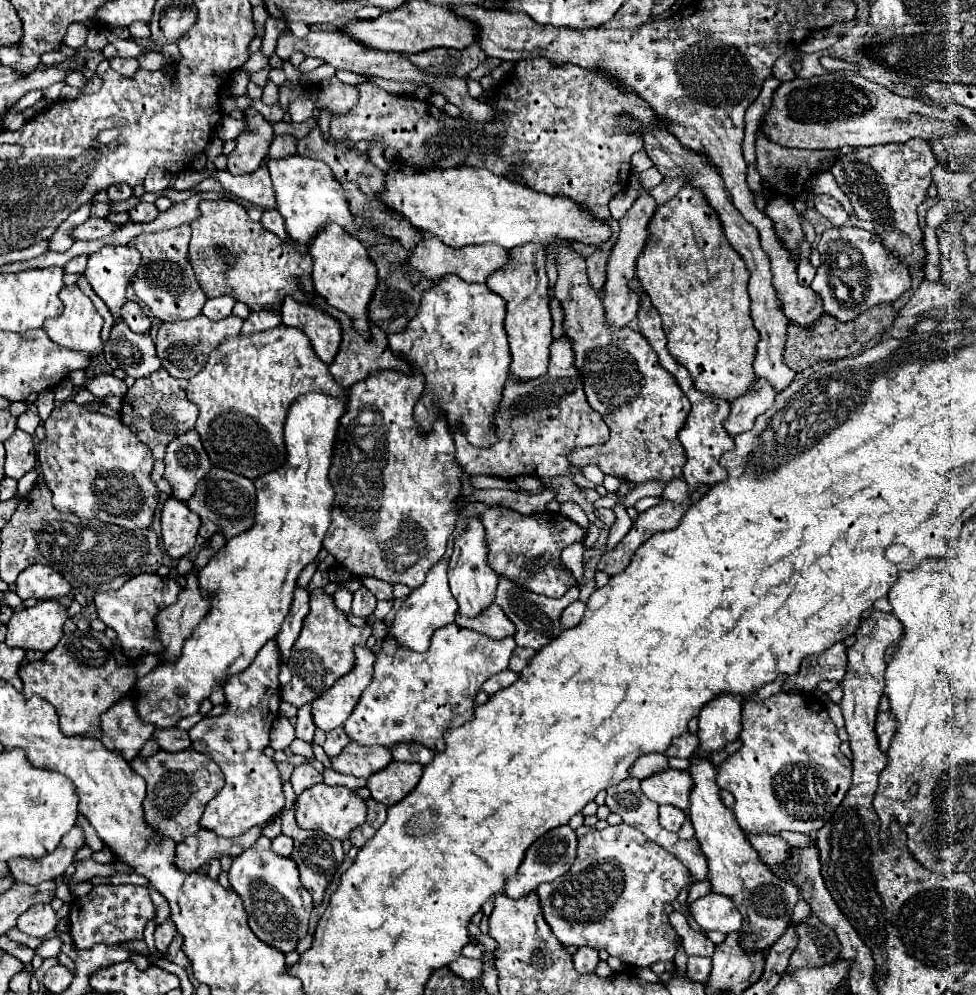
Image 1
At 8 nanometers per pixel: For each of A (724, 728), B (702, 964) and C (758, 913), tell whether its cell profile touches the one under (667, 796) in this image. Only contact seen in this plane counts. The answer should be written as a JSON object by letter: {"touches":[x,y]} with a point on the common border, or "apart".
{"A":"apart","B":"apart","C":{"touches":[690,790]}}

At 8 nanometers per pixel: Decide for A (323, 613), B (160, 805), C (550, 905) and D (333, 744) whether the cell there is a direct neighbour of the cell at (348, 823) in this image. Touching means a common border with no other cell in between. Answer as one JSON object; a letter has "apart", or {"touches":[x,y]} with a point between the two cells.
{"A":"apart","B":"apart","C":"apart","D":"apart"}

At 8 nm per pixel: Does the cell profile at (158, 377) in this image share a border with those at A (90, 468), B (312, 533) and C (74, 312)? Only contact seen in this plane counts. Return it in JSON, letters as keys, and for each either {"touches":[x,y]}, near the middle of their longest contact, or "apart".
{"A":{"touches":[138,438]},"B":"apart","C":"apart"}

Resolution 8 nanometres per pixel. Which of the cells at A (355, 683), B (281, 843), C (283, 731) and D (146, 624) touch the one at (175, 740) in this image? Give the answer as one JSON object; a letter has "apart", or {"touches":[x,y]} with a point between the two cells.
{"A":"apart","B":"apart","C":"apart","D":"apart"}

